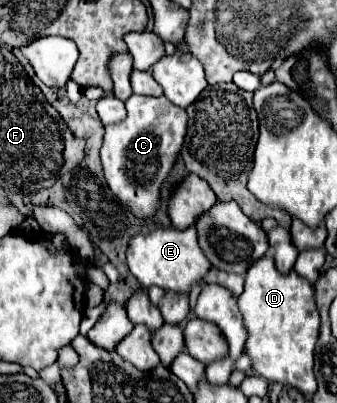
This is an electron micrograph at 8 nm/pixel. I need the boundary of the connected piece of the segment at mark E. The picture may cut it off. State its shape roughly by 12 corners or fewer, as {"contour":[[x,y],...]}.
{"contour":[[194,226],[130,240],[144,288],[188,294],[212,268]]}

